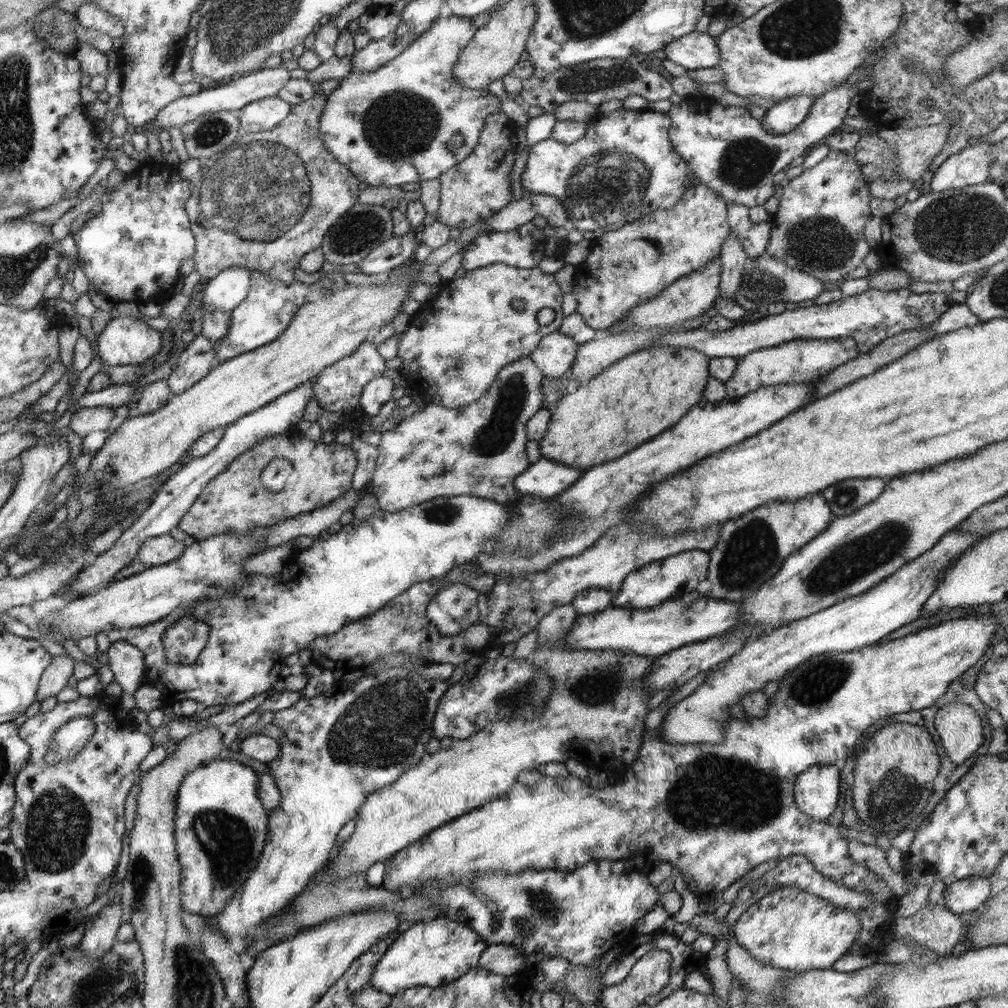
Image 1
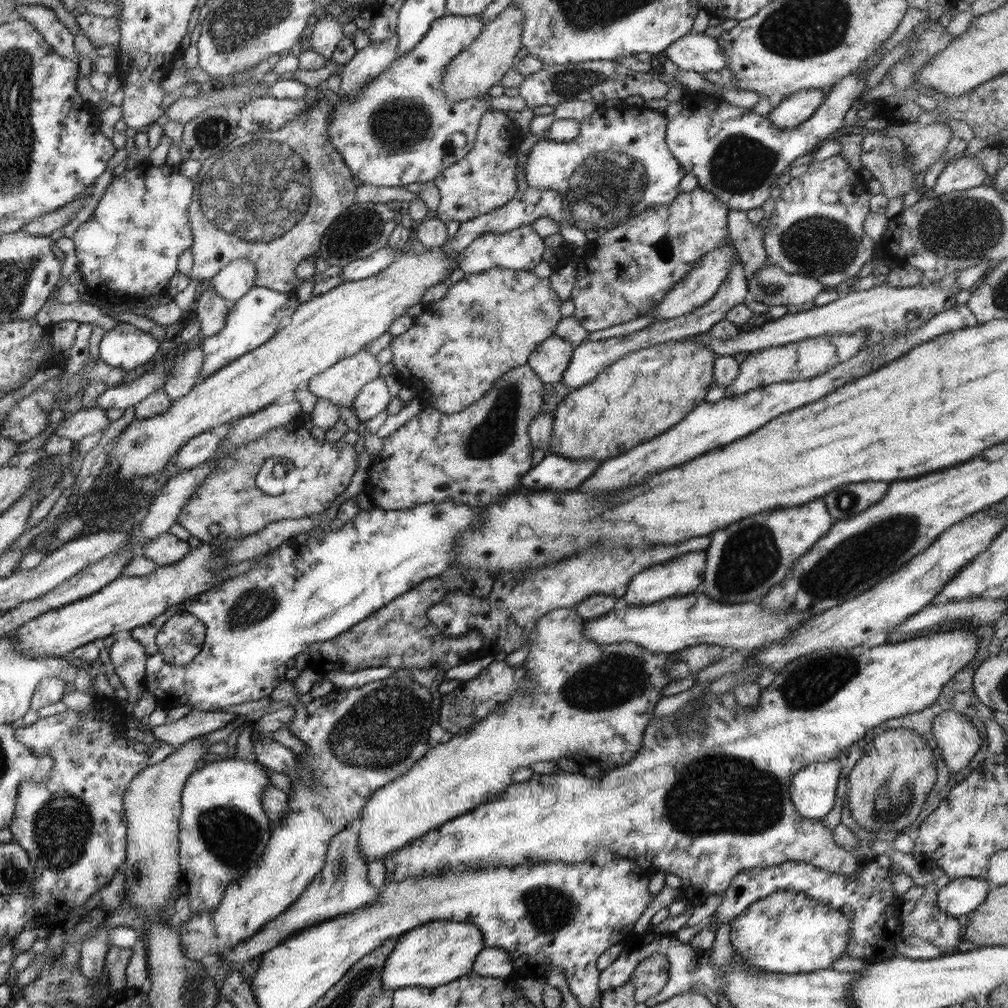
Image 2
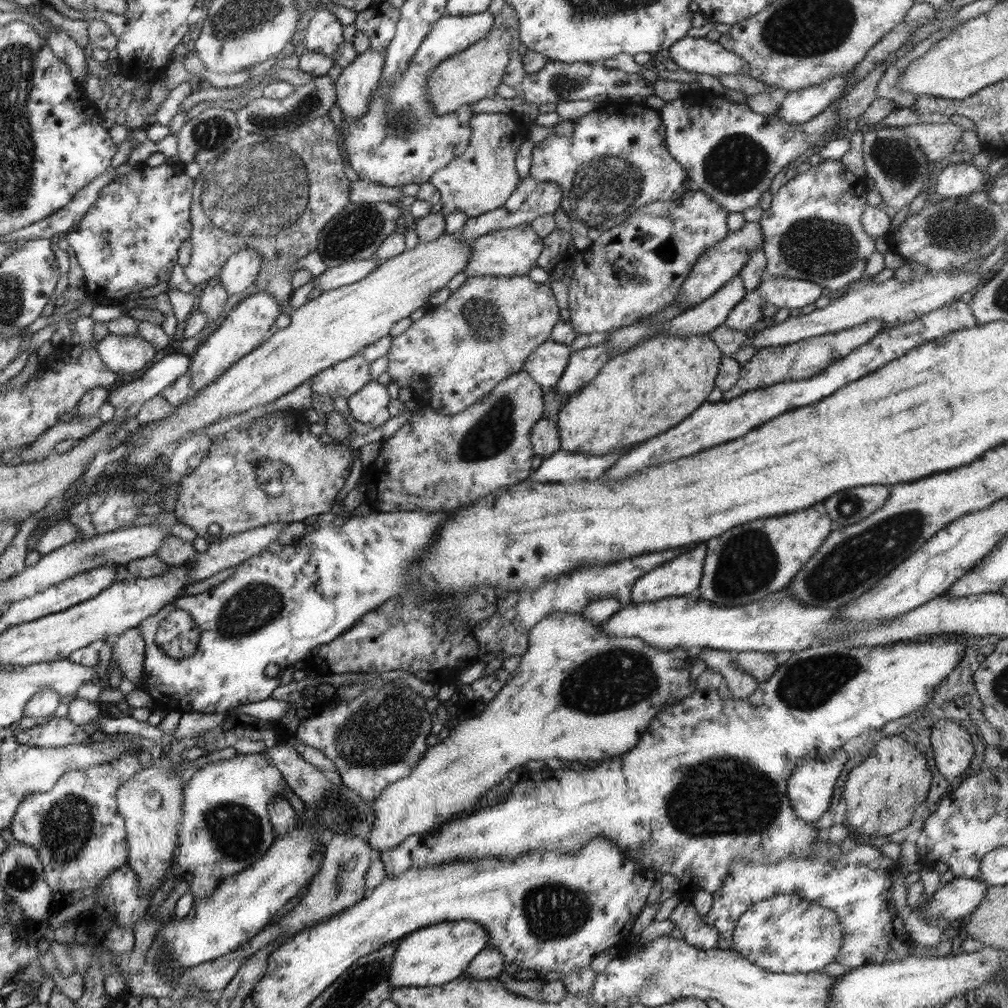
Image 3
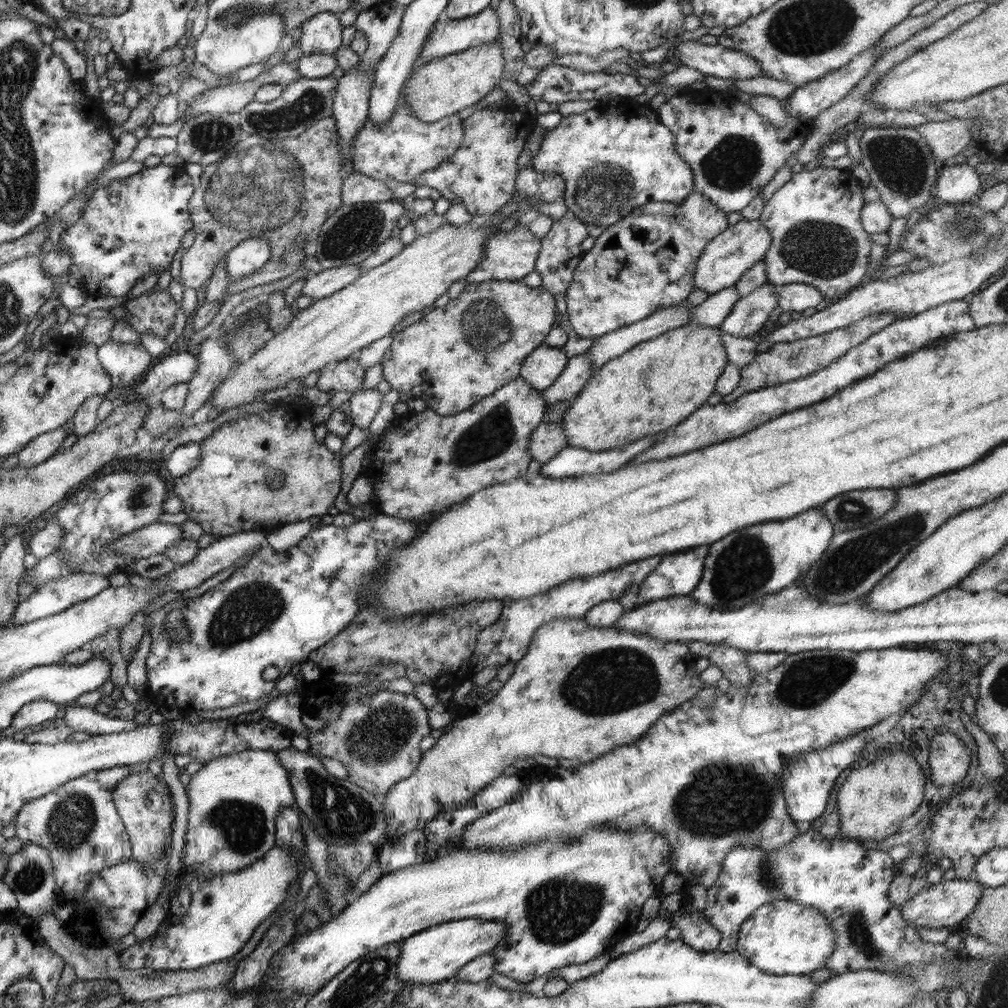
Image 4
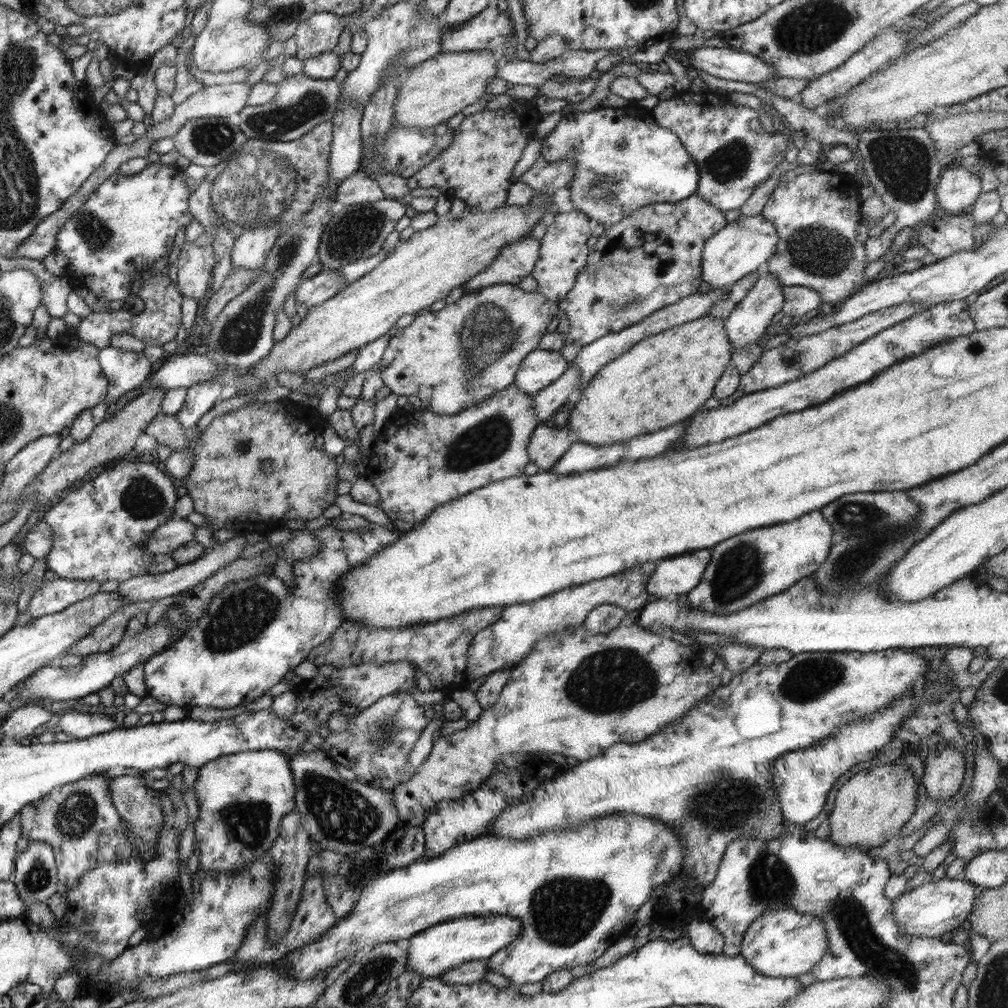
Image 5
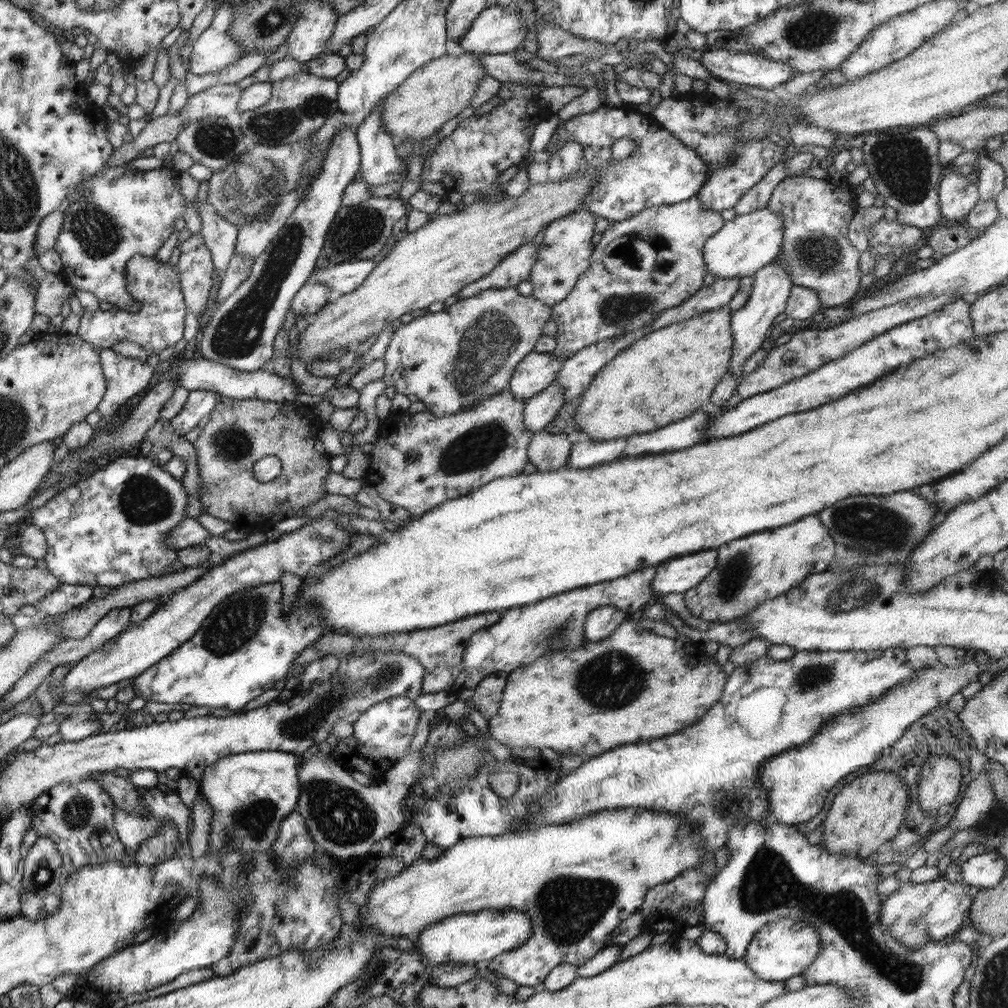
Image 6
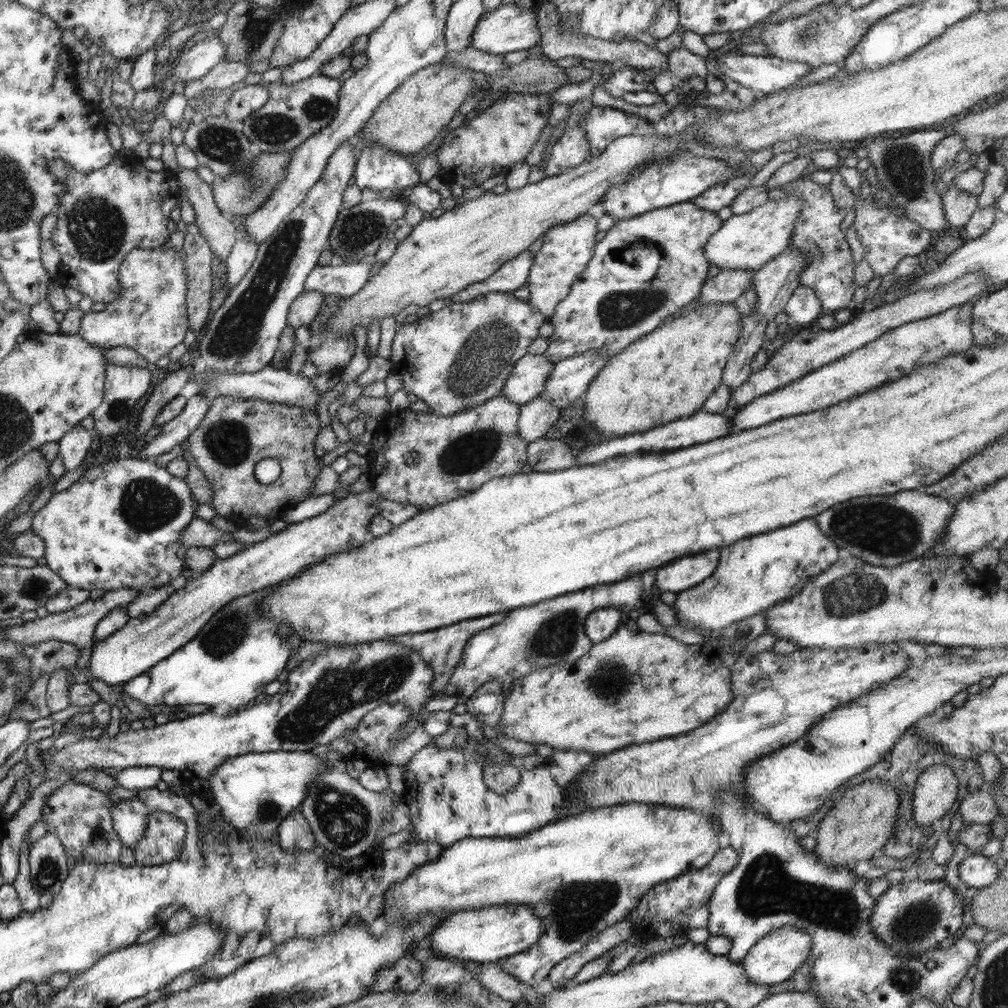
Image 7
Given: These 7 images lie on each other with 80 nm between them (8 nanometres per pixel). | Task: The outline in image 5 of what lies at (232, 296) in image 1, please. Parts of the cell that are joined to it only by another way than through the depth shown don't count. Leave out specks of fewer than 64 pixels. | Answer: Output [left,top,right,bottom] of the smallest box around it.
[231,226,279,270]

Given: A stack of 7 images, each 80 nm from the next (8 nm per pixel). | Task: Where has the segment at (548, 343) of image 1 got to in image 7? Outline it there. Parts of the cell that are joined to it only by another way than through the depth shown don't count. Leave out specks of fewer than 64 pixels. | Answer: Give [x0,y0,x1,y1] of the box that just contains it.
[502,355,554,406]

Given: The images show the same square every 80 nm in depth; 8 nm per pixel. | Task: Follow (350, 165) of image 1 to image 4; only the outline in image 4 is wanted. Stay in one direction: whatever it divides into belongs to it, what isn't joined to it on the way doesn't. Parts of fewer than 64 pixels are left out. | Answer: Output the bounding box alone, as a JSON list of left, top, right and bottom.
[351,7,499,183]

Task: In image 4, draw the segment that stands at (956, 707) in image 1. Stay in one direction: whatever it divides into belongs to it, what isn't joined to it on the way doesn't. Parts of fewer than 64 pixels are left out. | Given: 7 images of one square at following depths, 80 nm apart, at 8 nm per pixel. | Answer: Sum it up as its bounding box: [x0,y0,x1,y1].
[930,732,971,786]

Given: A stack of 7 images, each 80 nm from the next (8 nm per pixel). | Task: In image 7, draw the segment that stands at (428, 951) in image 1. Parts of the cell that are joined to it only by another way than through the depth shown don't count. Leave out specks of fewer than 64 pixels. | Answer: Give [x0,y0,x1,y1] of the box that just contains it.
[428,904,542,963]

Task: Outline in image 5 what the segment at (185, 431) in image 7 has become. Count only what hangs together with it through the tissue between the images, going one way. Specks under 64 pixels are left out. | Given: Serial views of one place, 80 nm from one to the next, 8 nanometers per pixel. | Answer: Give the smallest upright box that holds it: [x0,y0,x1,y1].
[176,382,222,430]

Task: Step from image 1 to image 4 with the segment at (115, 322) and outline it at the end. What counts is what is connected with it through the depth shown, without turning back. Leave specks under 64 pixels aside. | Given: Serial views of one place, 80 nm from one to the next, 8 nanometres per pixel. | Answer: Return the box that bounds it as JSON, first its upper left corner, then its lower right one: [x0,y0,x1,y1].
[97,338,152,394]

